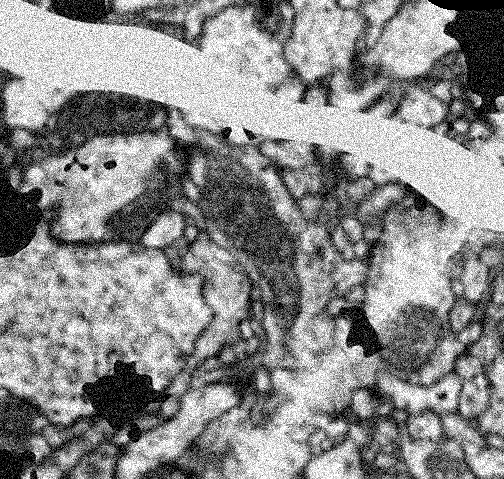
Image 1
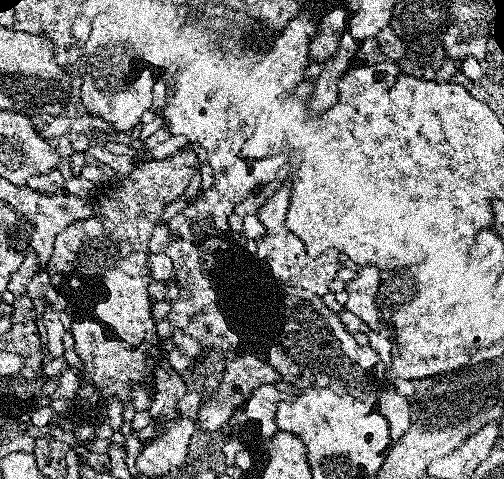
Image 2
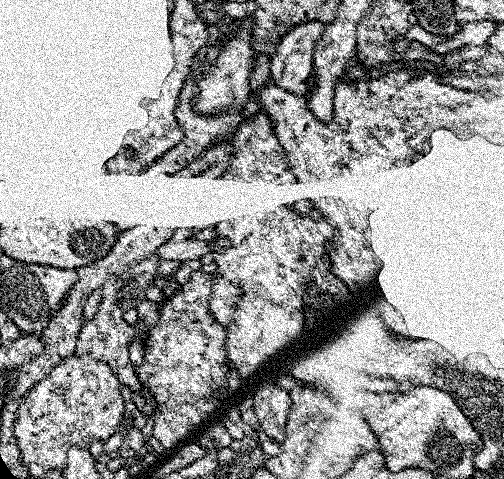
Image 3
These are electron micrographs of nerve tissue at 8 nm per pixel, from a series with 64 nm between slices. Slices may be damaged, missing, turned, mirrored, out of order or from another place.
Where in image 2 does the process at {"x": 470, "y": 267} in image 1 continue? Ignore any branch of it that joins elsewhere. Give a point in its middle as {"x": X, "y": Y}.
{"x": 54, "y": 330}

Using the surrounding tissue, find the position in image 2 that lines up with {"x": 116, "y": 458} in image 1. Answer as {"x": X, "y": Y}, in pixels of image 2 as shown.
{"x": 306, "y": 57}

